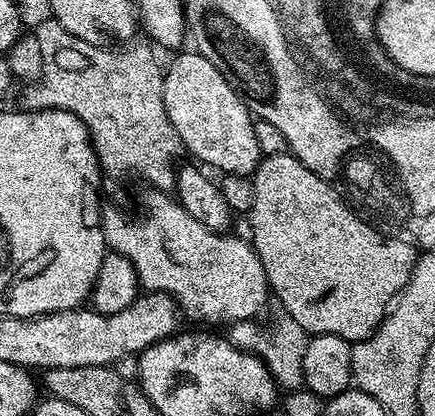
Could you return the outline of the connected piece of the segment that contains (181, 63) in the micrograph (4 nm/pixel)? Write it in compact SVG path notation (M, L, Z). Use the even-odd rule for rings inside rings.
M197 52L189 53L176 55L162 76L164 108L172 128L183 147L190 149L203 167L215 166L223 175L253 175L264 156L260 144L256 144L255 119L250 107L212 60Z

